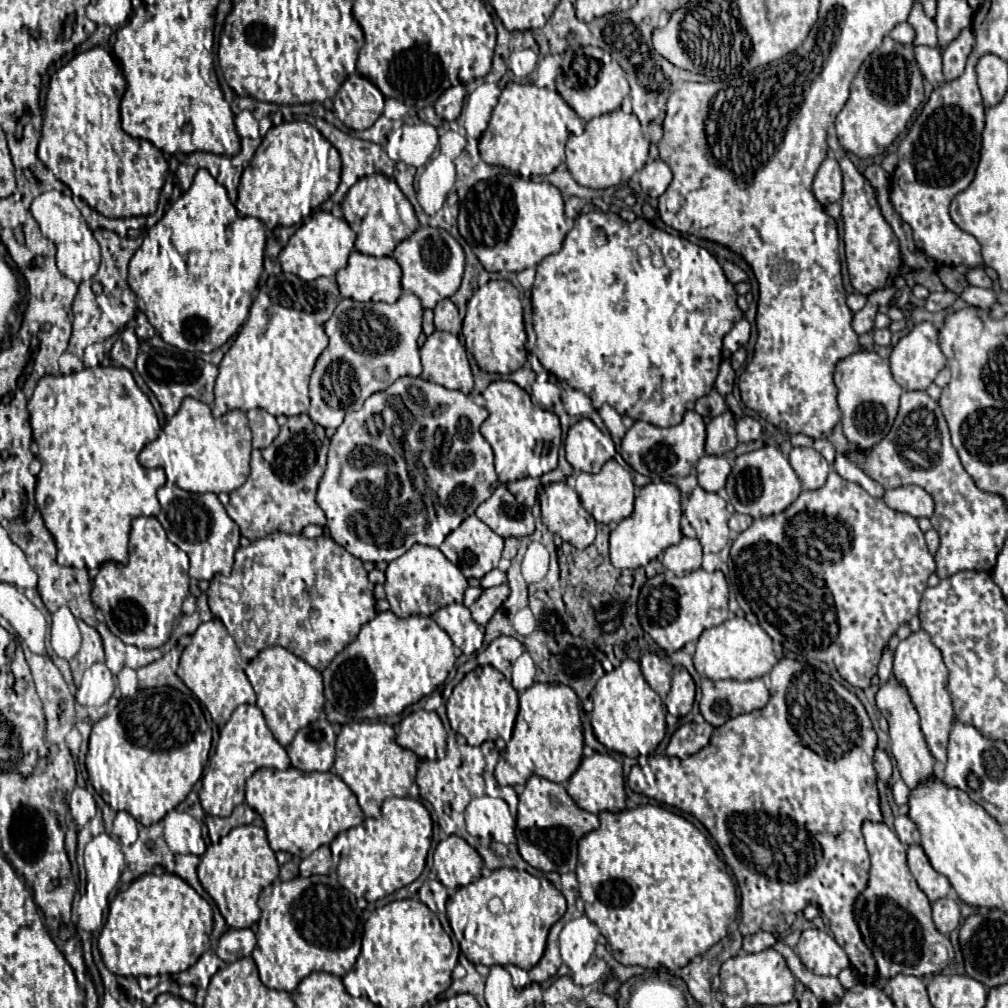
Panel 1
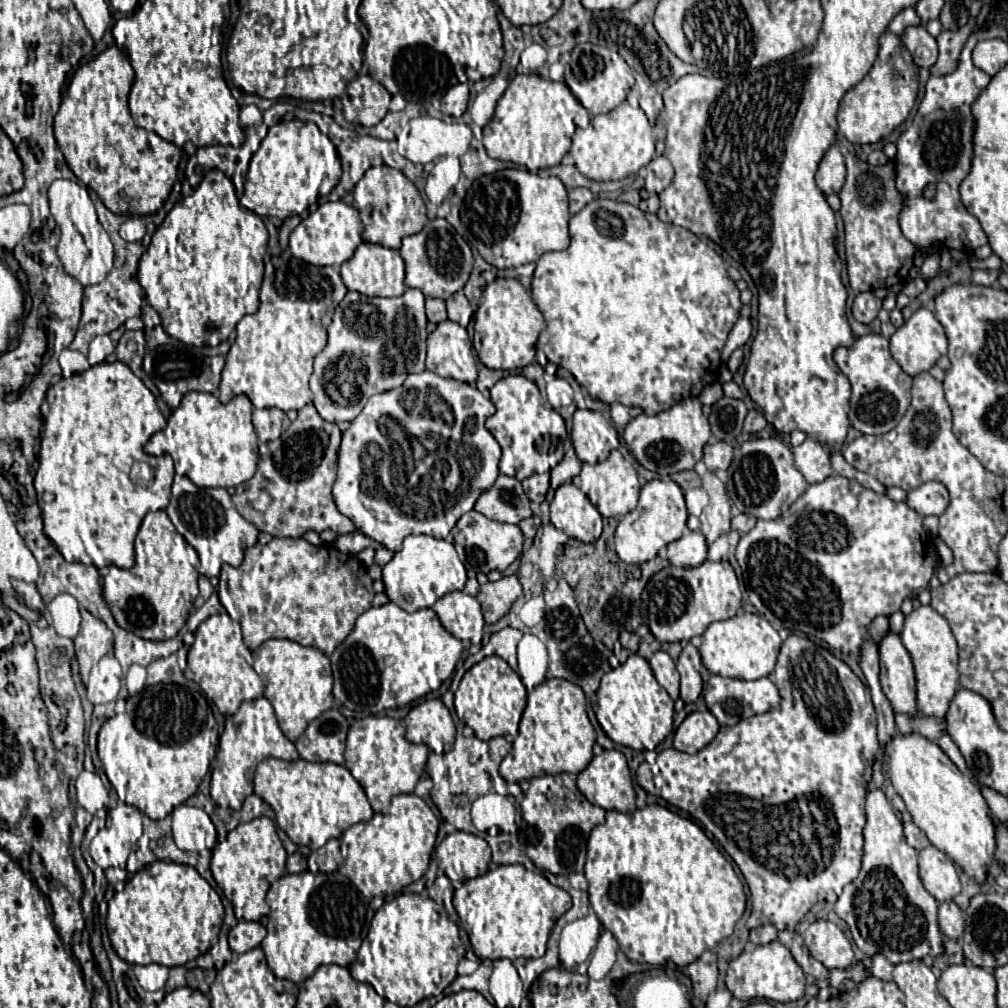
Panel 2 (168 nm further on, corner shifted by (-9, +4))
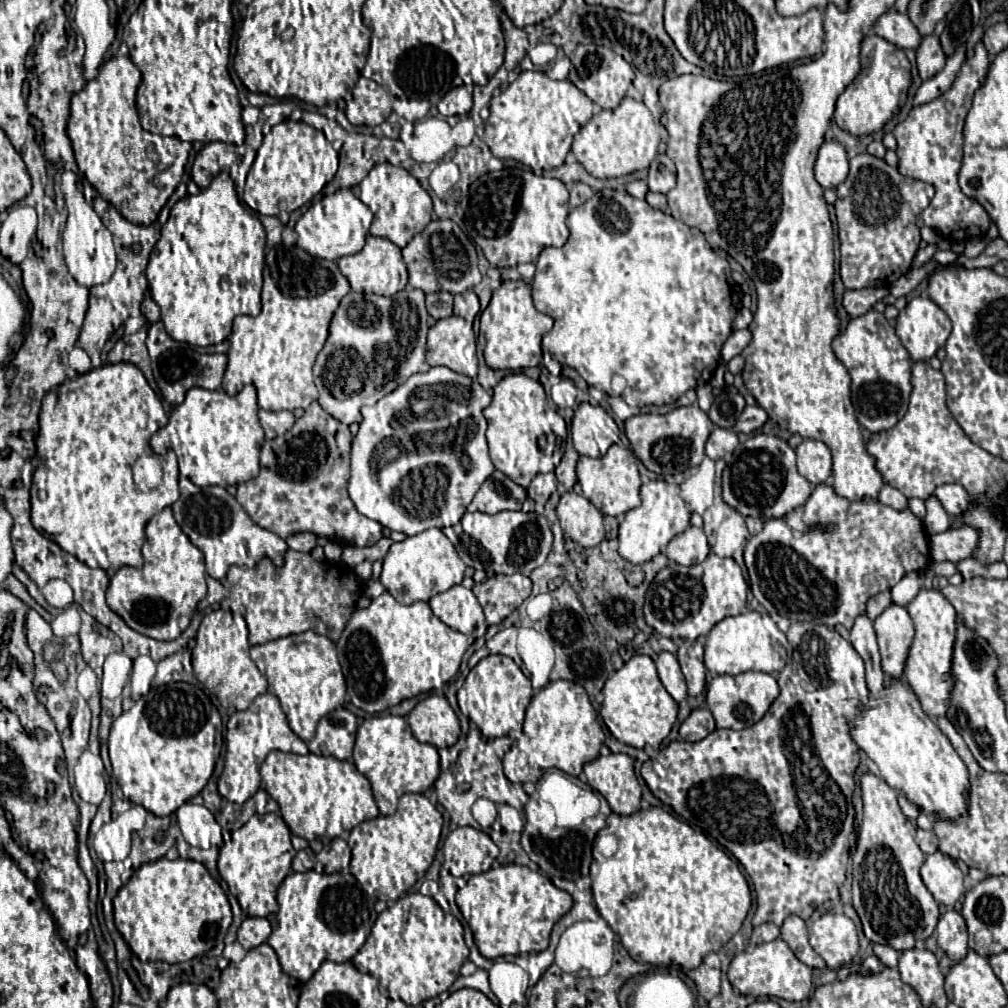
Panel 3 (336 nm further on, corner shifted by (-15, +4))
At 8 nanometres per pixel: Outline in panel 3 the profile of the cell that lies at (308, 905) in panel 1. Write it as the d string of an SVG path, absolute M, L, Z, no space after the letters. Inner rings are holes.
M309 870L305 874L291 872L277 890L277 902L279 902L277 926L271 932L267 942L277 952L283 972L301 982L307 982L313 976L313 972L321 966L321 962L325 960L333 960L333 962L351 960L359 952L363 942L367 940L369 928L375 918L375 914L371 916L375 898L367 896L361 890L359 882L353 878L353 874L347 870L337 872L337 874L317 874L315 870Z

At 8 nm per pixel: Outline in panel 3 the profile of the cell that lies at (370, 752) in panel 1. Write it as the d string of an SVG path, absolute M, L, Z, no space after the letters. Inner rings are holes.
M385 714L367 718L359 730L353 748L357 770L371 782L375 802L381 816L391 816L397 810L397 800L407 792L425 792L439 778L439 754L433 744L421 744L411 734L409 724L401 716Z

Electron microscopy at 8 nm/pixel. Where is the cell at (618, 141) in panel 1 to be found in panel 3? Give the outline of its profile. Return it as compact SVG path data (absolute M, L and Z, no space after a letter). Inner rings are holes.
M629 96L615 110L601 110L595 114L589 124L585 124L573 140L573 154L583 168L595 178L617 178L631 172L649 168L657 156L659 132L655 120L643 102L637 102Z

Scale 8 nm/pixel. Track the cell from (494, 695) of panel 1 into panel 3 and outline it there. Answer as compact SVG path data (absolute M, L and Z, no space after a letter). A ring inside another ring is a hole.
M487 656L483 658L465 678L465 684L457 692L461 712L477 724L477 728L487 738L507 736L511 730L521 730L525 708L531 702L533 688L531 680L521 672L521 668L503 656Z

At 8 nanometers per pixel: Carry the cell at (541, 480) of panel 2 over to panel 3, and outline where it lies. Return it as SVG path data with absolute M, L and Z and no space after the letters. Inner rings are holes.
M549 472L549 474L539 474L531 482L531 486L527 488L527 494L529 494L529 498L533 498L537 502L537 506L543 506L555 490L557 490L557 486L555 486L555 474Z

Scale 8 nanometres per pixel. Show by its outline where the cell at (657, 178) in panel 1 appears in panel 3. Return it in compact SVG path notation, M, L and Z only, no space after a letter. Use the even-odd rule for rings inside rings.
M659 154L649 166L649 178L647 178L649 190L667 194L675 186L675 178L677 178L677 172L675 172L673 160L667 154Z

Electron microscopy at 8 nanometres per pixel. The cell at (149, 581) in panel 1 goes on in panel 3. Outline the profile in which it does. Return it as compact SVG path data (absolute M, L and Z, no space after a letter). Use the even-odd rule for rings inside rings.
M165 508L147 524L143 556L143 568L123 566L117 570L107 588L107 604L135 632L155 640L175 640L189 626L199 600L207 594L203 552L183 534L171 508Z

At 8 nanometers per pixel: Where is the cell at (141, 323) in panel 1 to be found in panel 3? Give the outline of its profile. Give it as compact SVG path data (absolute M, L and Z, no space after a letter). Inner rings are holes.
M145 298L145 300L141 302L141 312L143 312L143 316L145 316L151 324L159 320L159 306L157 306L151 298Z

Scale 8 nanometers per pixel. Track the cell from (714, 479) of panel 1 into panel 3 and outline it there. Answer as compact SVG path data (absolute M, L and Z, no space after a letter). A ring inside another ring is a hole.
M715 426L705 444L705 454L711 460L719 460L727 452L733 452L735 446L737 446L737 434L733 430L719 430L719 426Z

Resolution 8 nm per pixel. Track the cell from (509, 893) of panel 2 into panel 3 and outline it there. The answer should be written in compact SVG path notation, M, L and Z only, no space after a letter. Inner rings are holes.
M519 864L499 865L471 876L467 884L459 888L455 900L473 930L481 956L489 960L507 954L545 950L553 924L573 906L573 898L553 886L545 874Z

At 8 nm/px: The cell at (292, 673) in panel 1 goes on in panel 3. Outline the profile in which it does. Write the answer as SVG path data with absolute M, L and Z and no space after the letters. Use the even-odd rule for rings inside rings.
M307 630L303 634L251 646L250 657L267 676L267 692L275 694L281 700L291 730L305 742L313 738L319 718L345 702L345 678L339 666L335 642L319 632Z

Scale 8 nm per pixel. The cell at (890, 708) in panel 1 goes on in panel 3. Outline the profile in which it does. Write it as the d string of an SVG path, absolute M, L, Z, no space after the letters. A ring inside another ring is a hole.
M891 604L881 616L877 616L873 626L877 632L883 672L895 678L903 676L903 662L913 640L913 622L907 608Z

